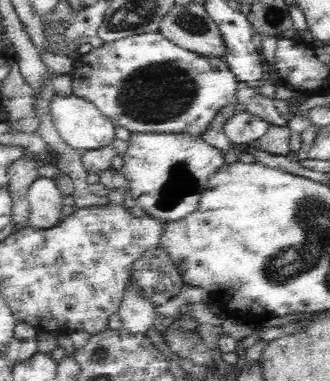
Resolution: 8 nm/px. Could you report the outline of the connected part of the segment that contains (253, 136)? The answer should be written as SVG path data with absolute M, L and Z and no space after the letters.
M242 111L228 118L223 132L232 142L234 148L254 145L254 142L266 134L272 124L260 119L260 117Z

